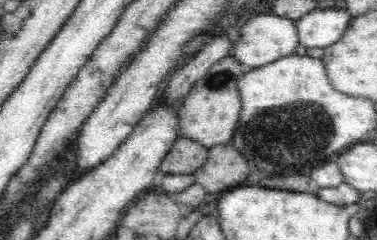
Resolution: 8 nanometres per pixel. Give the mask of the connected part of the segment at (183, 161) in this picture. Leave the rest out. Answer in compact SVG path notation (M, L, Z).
M178 137L169 150L166 158L160 162L152 188L161 184L164 174L193 174L208 159L208 149L205 146L184 137Z

